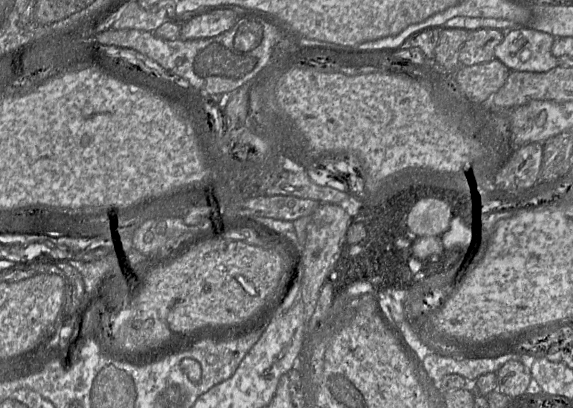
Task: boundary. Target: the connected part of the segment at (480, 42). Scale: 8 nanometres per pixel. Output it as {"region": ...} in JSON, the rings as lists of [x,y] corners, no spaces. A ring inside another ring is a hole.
{"region":[[[493,28],[469,31],[469,37],[459,51],[459,62],[464,66],[494,59],[494,49],[505,37],[505,32]]]}

